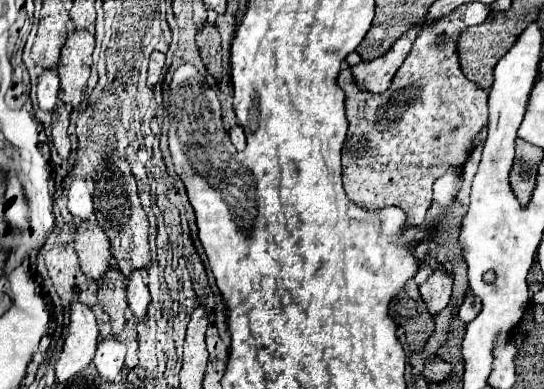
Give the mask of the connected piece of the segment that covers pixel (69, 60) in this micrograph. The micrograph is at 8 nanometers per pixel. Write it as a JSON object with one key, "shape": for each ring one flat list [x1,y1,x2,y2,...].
{"shape":[[71,29,67,43,61,49,61,59,57,65,59,79,61,79,61,91,59,99,69,109,79,109,83,101,83,93,87,89,87,79,91,75,91,55,93,55,95,39,89,31,77,31]]}

